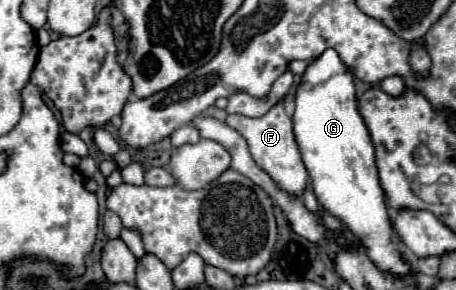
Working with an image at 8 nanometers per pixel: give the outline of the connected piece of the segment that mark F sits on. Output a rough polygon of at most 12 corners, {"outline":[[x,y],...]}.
{"outline":[[278,101],[262,117],[228,115],[252,159],[290,195],[310,177]]}

